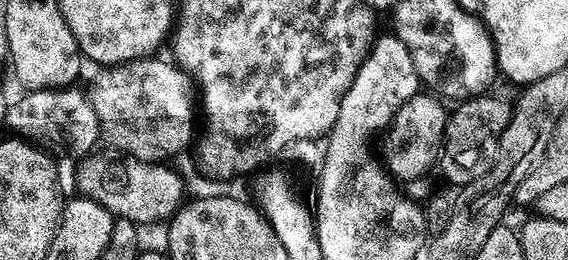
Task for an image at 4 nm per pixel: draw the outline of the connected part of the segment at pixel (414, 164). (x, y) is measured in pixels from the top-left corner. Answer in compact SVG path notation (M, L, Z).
M420 92L412 101L406 101L401 111L395 113L395 119L386 130L387 150L384 151L382 160L385 168L392 178L400 182L418 182L428 176L427 168L436 160L440 160L443 152L443 135L447 131L448 110L443 110L442 105L430 92Z

